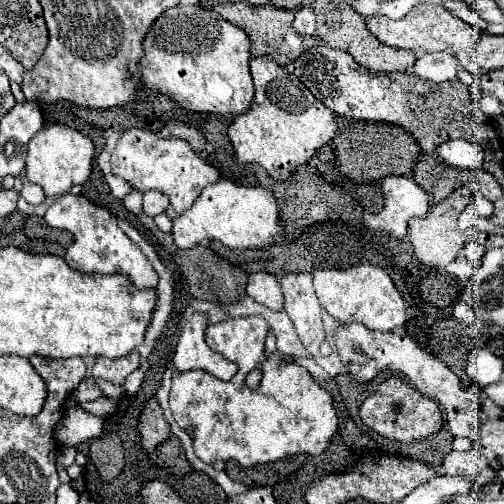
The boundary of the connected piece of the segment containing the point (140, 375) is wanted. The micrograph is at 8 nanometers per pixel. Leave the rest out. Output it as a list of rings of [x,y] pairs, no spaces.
[[[136,369],[132,371],[128,377],[126,377],[126,383],[124,383],[124,391],[130,393],[130,395],[136,395],[142,387],[142,381],[144,381],[144,371],[142,369]]]

